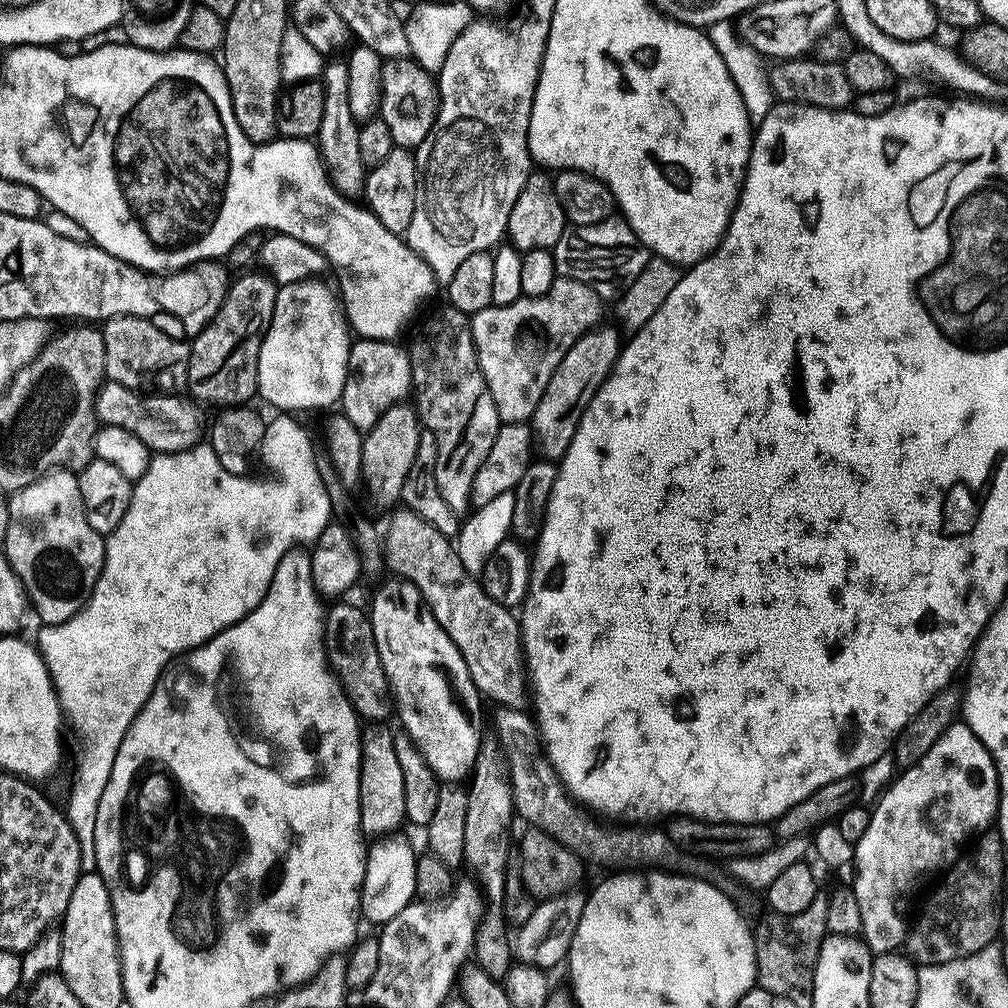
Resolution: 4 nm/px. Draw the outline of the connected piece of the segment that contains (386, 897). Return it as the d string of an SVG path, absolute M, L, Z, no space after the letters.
M388 834L375 841L374 848L366 852L364 865L364 886L360 889L359 911L376 926L382 926L390 918L401 915L411 900L416 896L416 862L418 852L404 836Z

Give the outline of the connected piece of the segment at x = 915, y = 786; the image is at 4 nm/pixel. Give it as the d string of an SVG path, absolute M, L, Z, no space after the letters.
M953 722L934 742L934 746L922 754L917 764L903 769L884 788L871 809L872 817L870 826L866 826L866 834L862 834L854 846L854 895L860 911L860 932L869 950L874 954L894 952L905 943L910 924L909 921L904 921L904 899L927 876L955 864L962 855L959 844L967 845L975 832L980 832L991 824L993 827L999 806L1000 782L996 779L996 763L982 741L963 722Z

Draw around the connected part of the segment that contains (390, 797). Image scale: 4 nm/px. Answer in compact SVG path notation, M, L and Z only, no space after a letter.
M368 722L360 733L360 830L368 838L395 831L395 827L400 823L403 825L406 820L402 766L394 751L393 729L388 726L384 722Z

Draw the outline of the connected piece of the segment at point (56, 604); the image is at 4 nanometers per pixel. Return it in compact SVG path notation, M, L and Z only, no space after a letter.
M50 472L21 492L11 493L2 554L24 584L31 607L36 607L45 625L66 622L88 603L104 569L105 543L105 537L86 522L80 482L73 473Z

